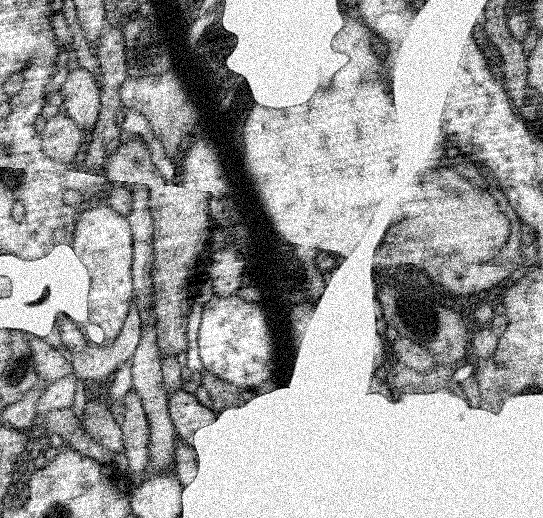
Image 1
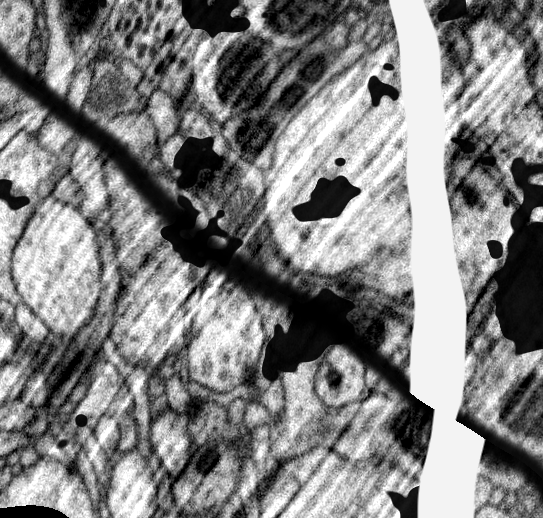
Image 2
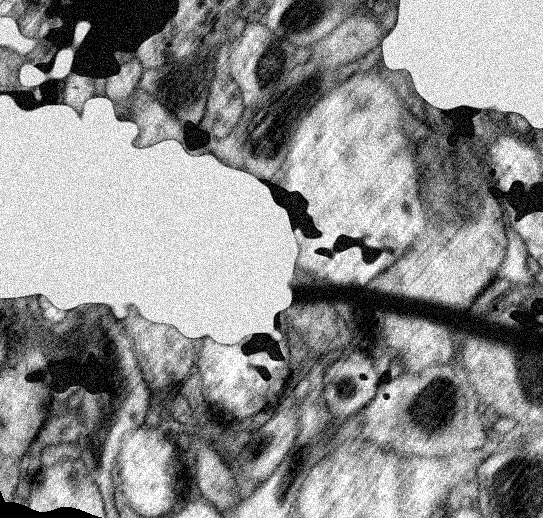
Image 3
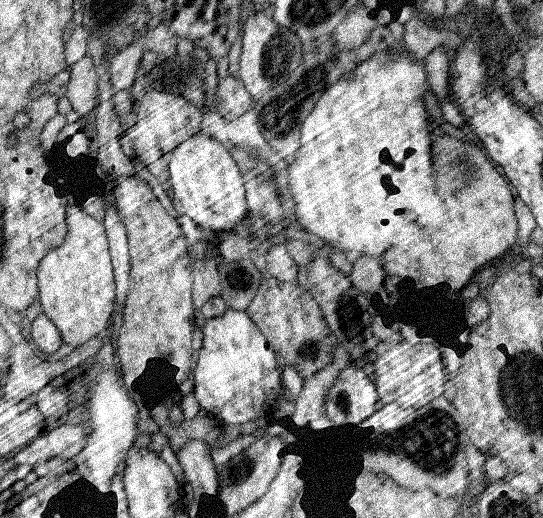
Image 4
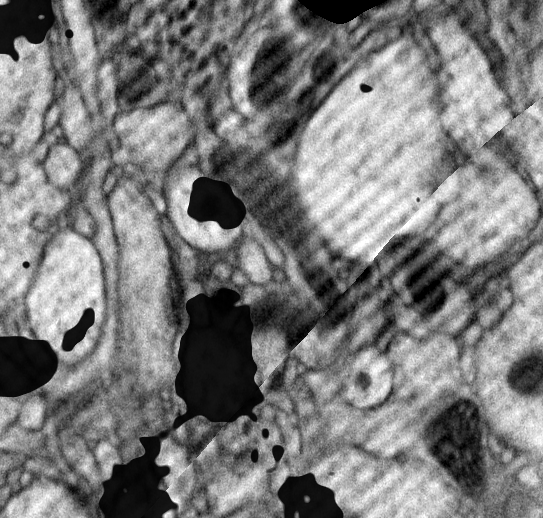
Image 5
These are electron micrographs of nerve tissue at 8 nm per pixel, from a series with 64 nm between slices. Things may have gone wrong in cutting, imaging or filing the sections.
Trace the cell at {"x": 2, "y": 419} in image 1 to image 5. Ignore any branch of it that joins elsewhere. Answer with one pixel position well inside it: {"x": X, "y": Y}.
{"x": 1, "y": 417}

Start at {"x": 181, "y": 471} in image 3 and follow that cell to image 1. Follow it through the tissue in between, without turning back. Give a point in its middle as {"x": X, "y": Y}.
{"x": 158, "y": 501}

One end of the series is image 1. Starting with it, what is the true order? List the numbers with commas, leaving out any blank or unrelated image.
1, 5, 2, 4, 3

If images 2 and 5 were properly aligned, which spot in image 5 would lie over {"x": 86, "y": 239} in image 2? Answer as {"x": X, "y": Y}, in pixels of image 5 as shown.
{"x": 95, "y": 270}

